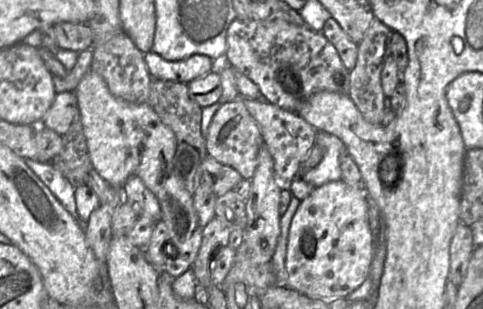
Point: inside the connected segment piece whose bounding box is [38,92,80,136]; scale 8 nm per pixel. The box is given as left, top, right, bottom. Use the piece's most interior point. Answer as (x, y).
(61, 114)

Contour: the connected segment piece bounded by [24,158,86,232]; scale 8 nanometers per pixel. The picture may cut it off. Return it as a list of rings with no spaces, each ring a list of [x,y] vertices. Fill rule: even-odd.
[[[29,158],[24,161],[85,232],[86,222],[79,217],[76,208],[75,187],[55,168],[52,161],[39,162]]]

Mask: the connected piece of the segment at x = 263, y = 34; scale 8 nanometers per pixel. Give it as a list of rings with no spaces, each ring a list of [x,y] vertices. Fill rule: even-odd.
[[[235,18],[228,28],[224,59],[259,87],[265,101],[287,111],[297,113],[317,92],[350,92],[350,71],[325,35],[281,19]]]

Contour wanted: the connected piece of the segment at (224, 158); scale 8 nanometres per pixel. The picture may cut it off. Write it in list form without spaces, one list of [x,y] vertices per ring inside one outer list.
[[[242,99],[223,103],[215,113],[206,136],[207,153],[220,164],[237,170],[244,179],[254,176],[258,153],[263,144],[263,136],[258,122],[247,110]]]

